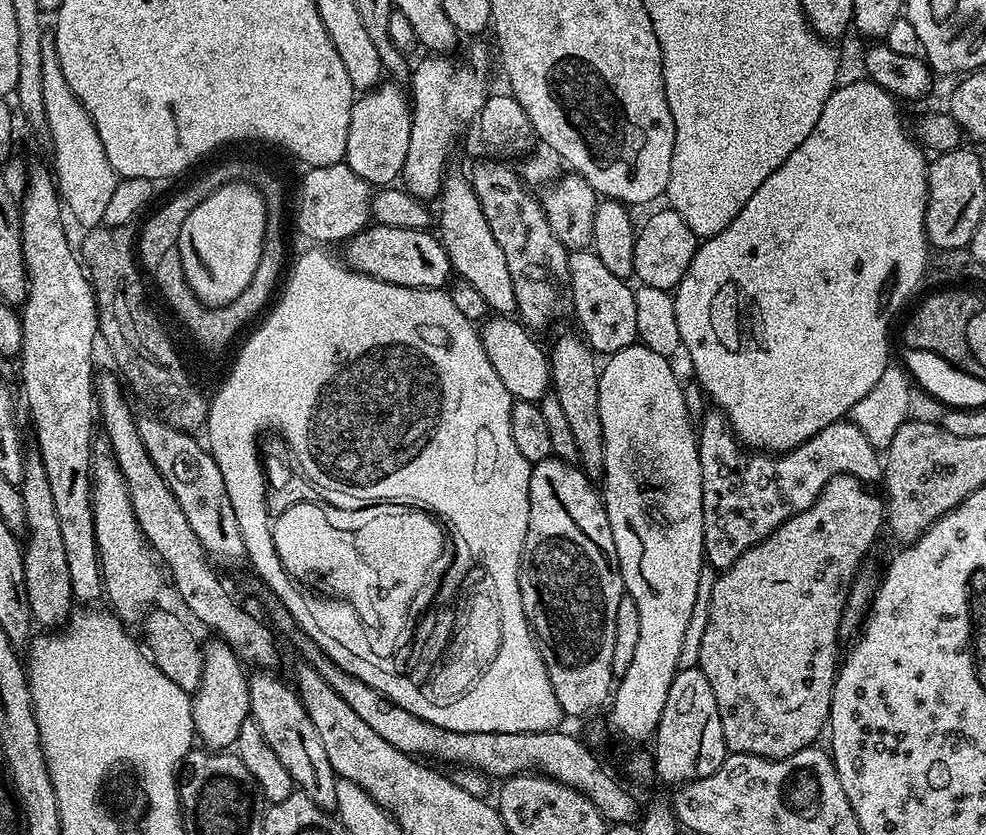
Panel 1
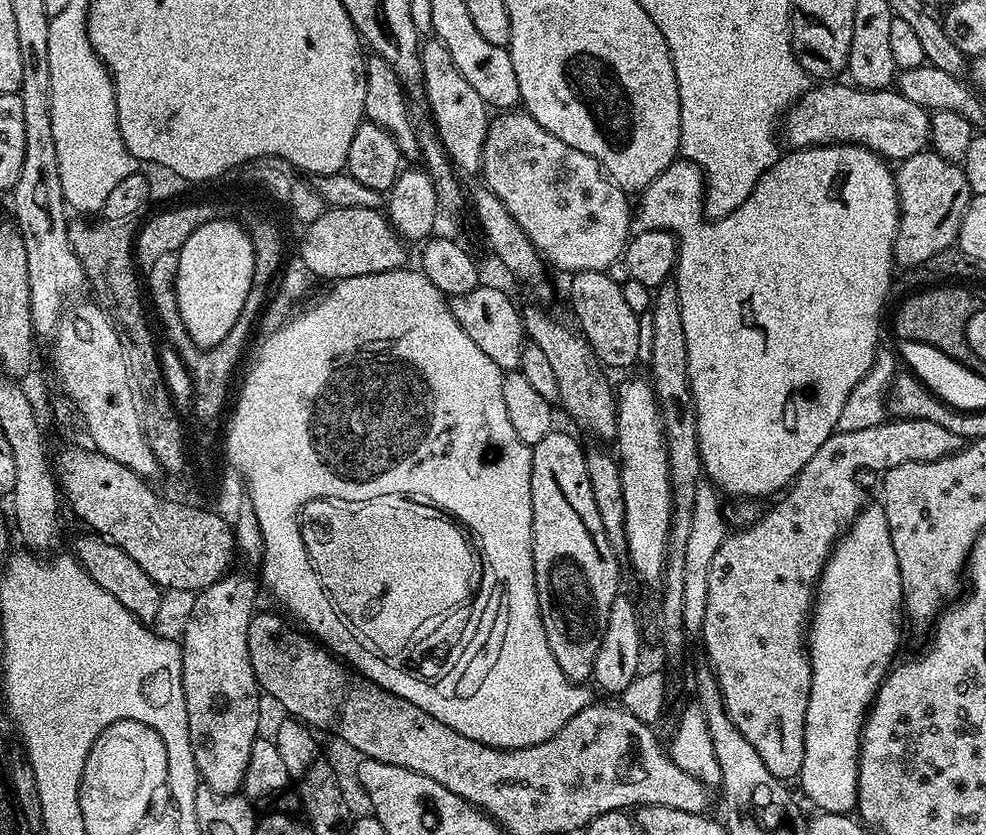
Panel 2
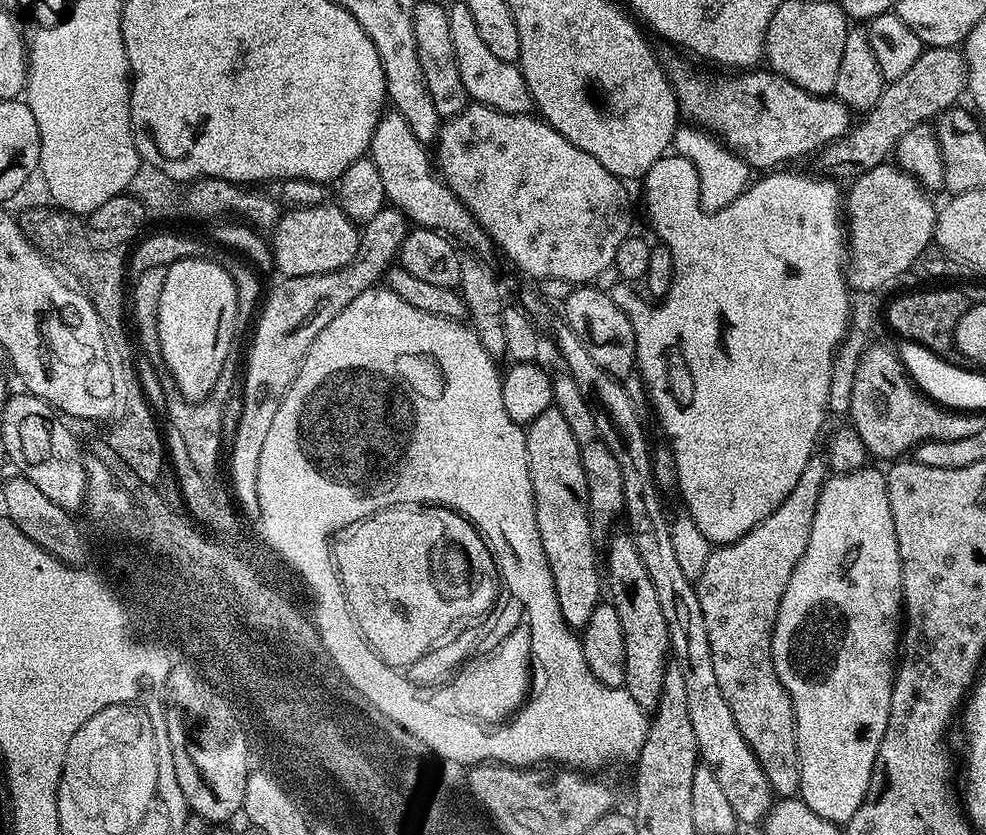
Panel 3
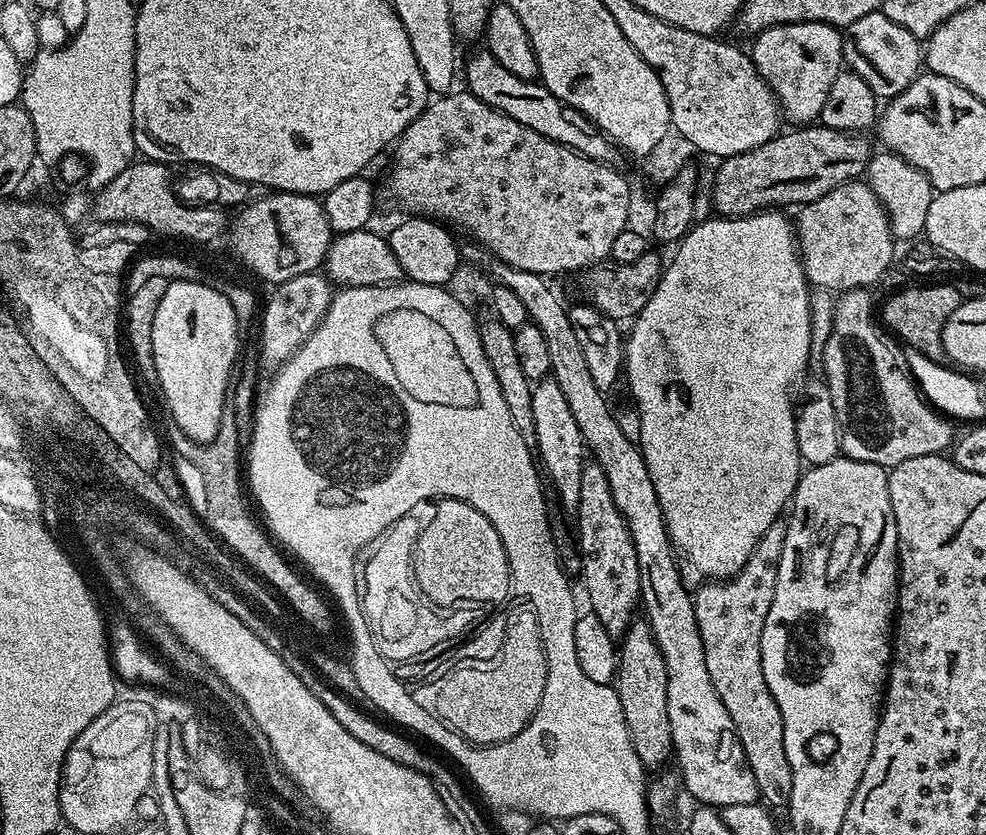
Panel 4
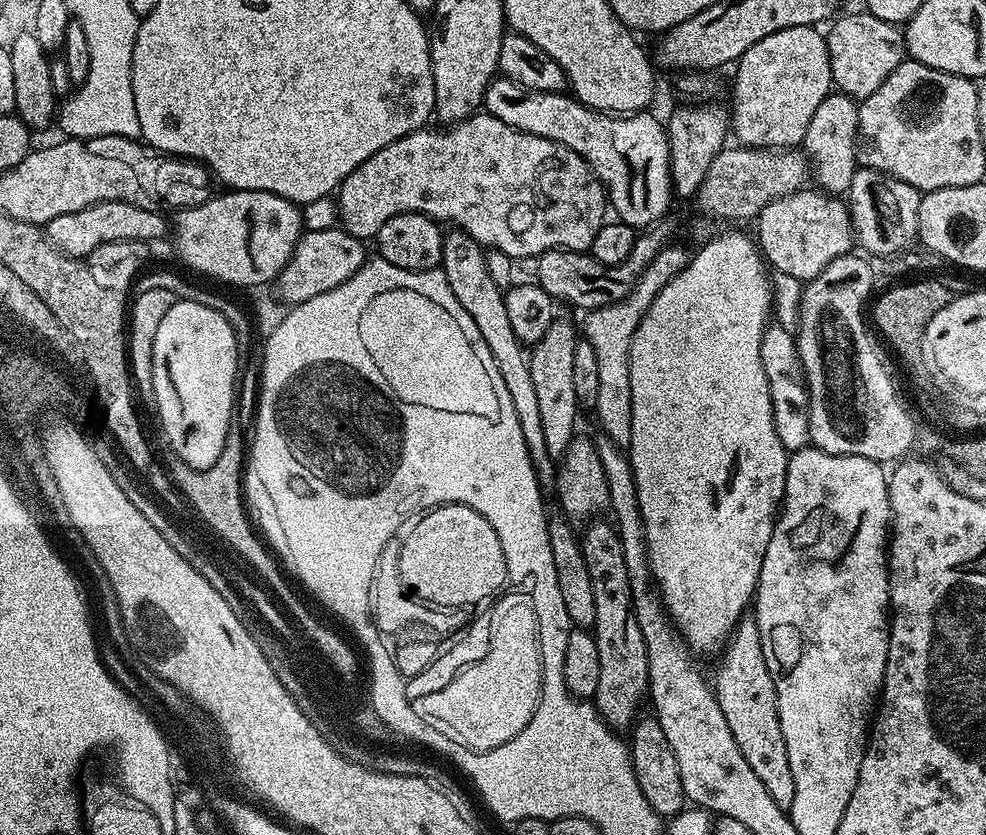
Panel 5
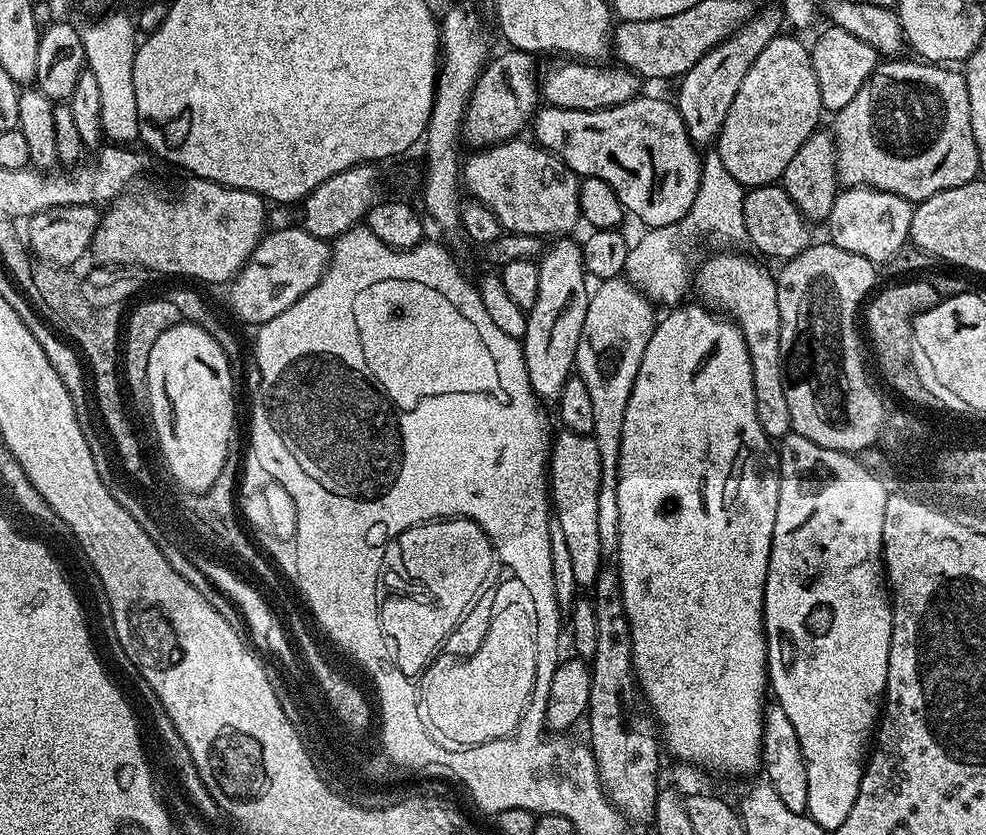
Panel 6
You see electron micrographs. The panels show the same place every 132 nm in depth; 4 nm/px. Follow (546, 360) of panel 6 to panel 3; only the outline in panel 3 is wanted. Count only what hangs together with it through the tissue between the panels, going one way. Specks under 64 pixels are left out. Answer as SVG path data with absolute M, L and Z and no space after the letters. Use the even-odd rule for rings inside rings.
M546 406L542 414L527 425L526 450L538 534L542 534L542 550L546 550L550 574L554 574L558 606L562 606L562 618L568 627L582 630L586 622L590 622L590 614L594 614L602 602L602 564L596 561L597 537L592 518L588 515L588 487L578 442L574 442L574 433L570 431L566 418L562 418L562 410Z

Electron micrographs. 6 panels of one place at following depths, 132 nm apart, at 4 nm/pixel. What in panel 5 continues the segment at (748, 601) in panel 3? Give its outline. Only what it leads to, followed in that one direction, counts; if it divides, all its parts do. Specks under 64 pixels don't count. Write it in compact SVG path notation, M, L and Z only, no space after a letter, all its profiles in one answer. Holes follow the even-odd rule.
M742 618L737 622L736 629L732 631L718 659L720 665L716 668L714 691L718 706L722 710L722 718L726 718L726 726L730 726L730 734L734 734L734 742L738 742L738 750L742 750L742 758L746 758L750 770L754 770L754 775L762 781L762 786L766 786L770 798L774 798L778 807L791 809L794 802L794 773L790 771L790 758L786 754L786 738L782 738L782 722L778 718L774 678L762 654L762 638L758 634L755 619Z

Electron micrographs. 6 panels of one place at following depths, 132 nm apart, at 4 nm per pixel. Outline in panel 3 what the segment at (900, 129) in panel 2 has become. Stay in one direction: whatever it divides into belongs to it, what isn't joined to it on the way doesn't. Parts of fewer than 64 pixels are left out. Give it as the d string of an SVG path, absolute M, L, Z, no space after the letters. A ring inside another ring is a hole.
M684 60L667 61L668 80L672 83L672 91L676 94L679 111L689 116L693 125L699 126L724 141L733 152L739 154L749 169L776 170L787 160L796 160L799 156L819 153L830 142L842 138L848 129L853 127L854 116L847 106L835 95L815 96L802 86L790 82L781 74L771 70L744 70L733 80L711 80L704 72L699 72L692 64Z

